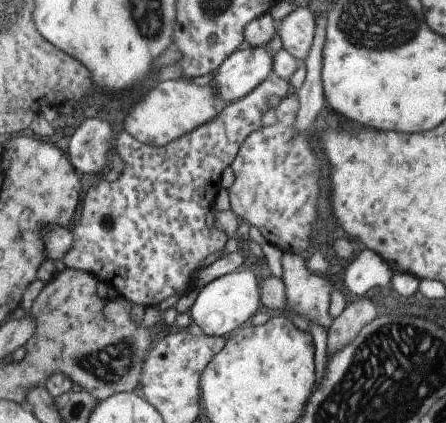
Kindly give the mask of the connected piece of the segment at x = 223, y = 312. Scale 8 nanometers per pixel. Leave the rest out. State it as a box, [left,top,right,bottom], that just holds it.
[187,270,264,336]

